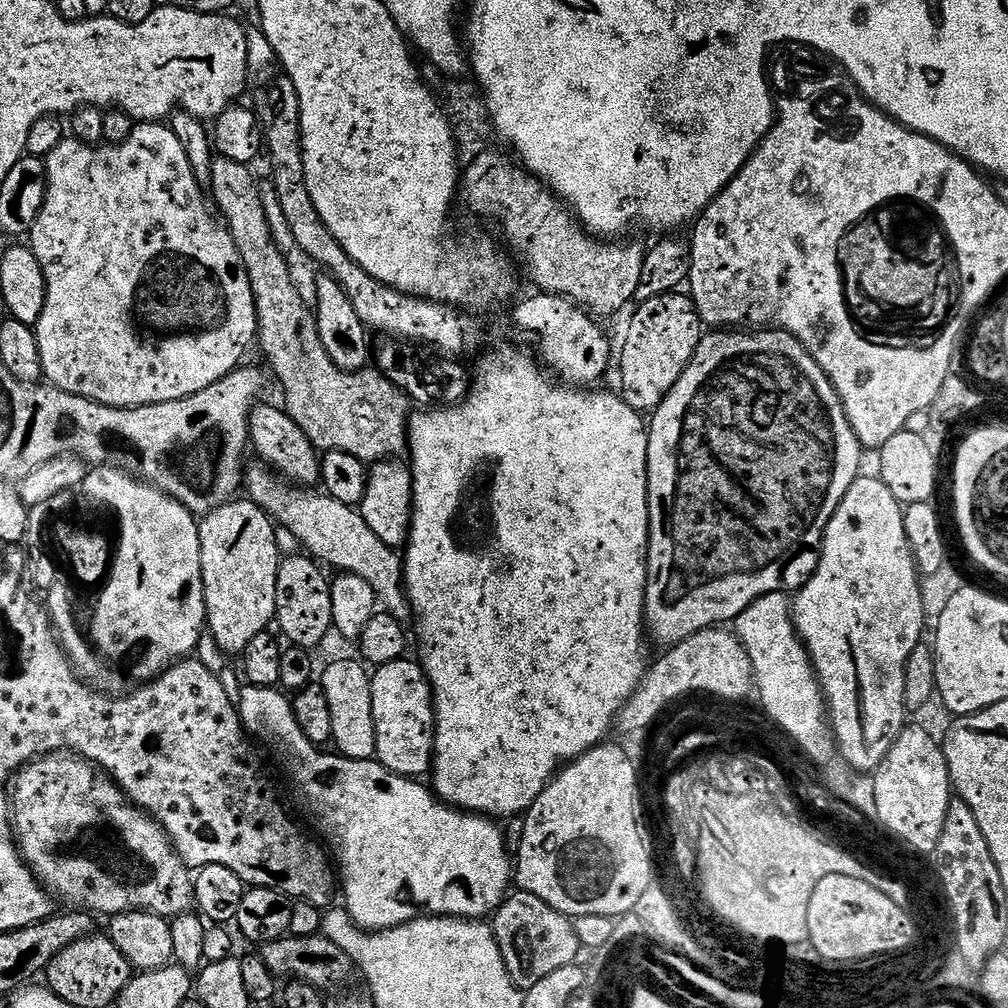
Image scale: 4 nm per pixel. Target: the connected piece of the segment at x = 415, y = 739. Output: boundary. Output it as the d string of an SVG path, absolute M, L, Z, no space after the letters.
M409 658L391 660L371 673L372 713L376 735L375 759L399 776L424 778L434 759L434 705L428 677L419 663Z

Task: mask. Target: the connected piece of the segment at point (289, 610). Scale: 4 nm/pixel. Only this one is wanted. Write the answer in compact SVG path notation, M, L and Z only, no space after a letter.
M285 555L280 561L278 570L278 586L276 587L276 619L284 631L283 639L297 644L300 648L316 648L328 636L328 631L333 631L332 622L332 586L329 577L324 577L324 572L308 556Z

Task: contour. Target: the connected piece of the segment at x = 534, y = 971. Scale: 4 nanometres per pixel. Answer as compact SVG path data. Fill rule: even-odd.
M513 891L496 909L495 920L494 935L504 965L513 982L522 990L533 988L542 982L542 978L546 978L546 974L554 974L554 970L562 970L562 966L576 964L576 955L581 955L582 949L578 934L574 934L572 920L529 892Z

